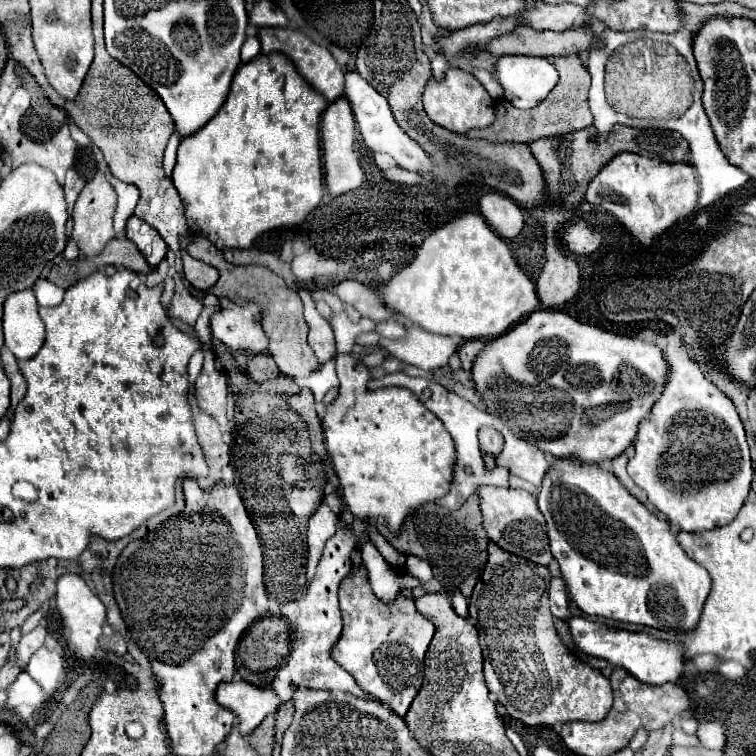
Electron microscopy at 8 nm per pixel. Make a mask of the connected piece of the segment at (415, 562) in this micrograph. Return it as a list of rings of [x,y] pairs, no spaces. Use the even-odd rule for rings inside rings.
[[[406,556],[406,572],[420,578],[422,582],[430,582],[432,578],[430,564],[426,564],[424,558],[418,558],[418,556]]]

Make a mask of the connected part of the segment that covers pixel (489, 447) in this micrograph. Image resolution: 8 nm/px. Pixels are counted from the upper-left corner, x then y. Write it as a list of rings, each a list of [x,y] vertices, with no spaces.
[[[486,426],[486,428],[482,428],[482,430],[478,432],[478,438],[480,438],[480,448],[482,448],[484,452],[494,454],[494,456],[498,456],[498,454],[502,452],[504,440],[502,440],[502,434],[500,434],[498,430]]]

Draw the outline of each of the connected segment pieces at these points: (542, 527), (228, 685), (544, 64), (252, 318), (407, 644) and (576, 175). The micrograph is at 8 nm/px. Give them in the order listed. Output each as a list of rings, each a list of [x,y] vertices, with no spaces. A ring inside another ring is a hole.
[[[478,486],[476,496],[480,502],[482,526],[490,542],[534,564],[548,566],[552,562],[548,536],[546,536],[546,522],[544,522],[542,512],[538,510],[536,498],[530,492],[512,490],[512,488],[496,488],[496,486]]]
[[[246,680],[222,682],[216,690],[216,700],[238,716],[242,736],[248,736],[256,726],[260,726],[260,722],[268,714],[274,714],[282,702],[272,688],[260,688]]]
[[[502,56],[496,64],[496,80],[514,108],[528,110],[550,94],[558,82],[558,72],[548,58]]]
[[[256,304],[232,306],[220,310],[210,320],[212,336],[228,346],[234,354],[262,354],[268,338],[260,326],[260,308]]]
[[[362,562],[340,584],[340,610],[344,630],[332,648],[332,660],[348,670],[366,694],[386,702],[404,718],[422,686],[424,654],[434,636],[434,624],[414,608],[412,598],[398,594],[390,604],[380,602],[370,588]]]
[[[616,124],[608,134],[598,134],[590,126],[572,134],[564,134],[556,138],[542,138],[536,142],[530,142],[530,150],[544,170],[544,178],[548,182],[548,192],[552,200],[572,206],[572,204],[584,202],[584,192],[586,192],[588,182],[616,154],[634,152],[634,154],[644,154],[648,158],[660,158],[666,162],[684,162],[686,154],[690,152],[690,146],[678,132],[652,130],[652,128],[640,130],[640,128]]]

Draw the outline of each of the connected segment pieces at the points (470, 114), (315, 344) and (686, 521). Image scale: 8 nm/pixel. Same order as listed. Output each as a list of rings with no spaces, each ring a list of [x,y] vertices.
[[[454,68],[448,72],[448,76],[442,82],[436,80],[428,80],[426,90],[424,90],[424,110],[428,114],[428,118],[432,122],[436,122],[438,126],[450,130],[450,132],[458,132],[458,134],[466,134],[468,130],[474,128],[488,128],[494,122],[494,98],[486,92],[486,88],[476,80],[476,76],[472,72]]]
[[[300,290],[298,296],[304,302],[304,318],[310,324],[308,344],[312,346],[312,350],[320,364],[323,364],[328,358],[333,358],[336,354],[337,349],[333,330],[331,330],[330,324],[318,314],[318,310],[314,308],[314,302],[312,302],[308,290]]]
[[[676,330],[668,334],[668,362],[670,378],[668,388],[654,404],[652,412],[640,422],[638,440],[634,444],[636,452],[628,460],[630,478],[648,494],[648,500],[658,508],[660,514],[668,518],[670,524],[680,526],[686,532],[712,530],[728,524],[736,518],[742,508],[752,482],[752,464],[744,426],[734,410],[734,404],[724,396],[700,370],[700,366],[686,354],[684,342]]]

